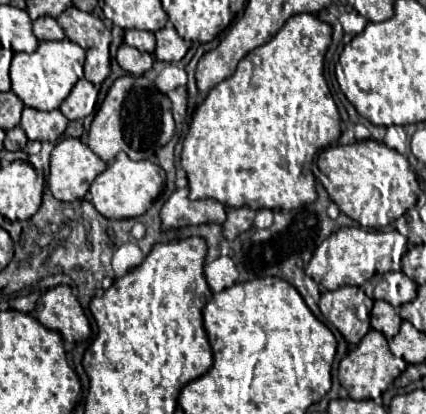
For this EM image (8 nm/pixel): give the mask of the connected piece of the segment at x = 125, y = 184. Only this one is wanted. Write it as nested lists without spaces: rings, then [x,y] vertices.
[[[117,154],[117,158],[101,172],[91,184],[91,202],[105,218],[139,218],[143,216],[153,200],[161,194],[165,184],[165,170],[149,160],[131,160],[127,154]]]

